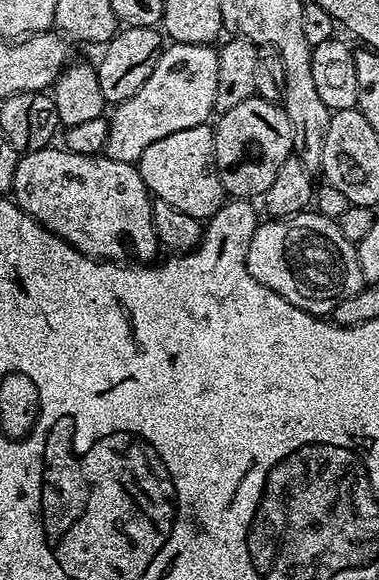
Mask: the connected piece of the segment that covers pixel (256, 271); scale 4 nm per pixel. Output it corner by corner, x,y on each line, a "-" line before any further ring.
316,212
262,221
247,239
243,261
245,271
259,284
310,314
332,311
333,303
355,296
363,285
356,245
339,232
334,219

